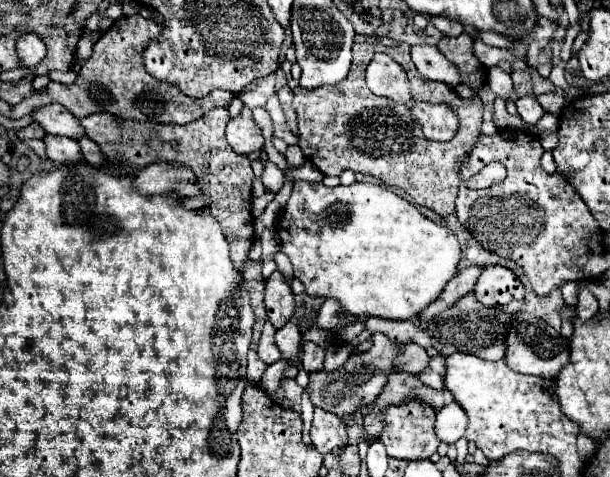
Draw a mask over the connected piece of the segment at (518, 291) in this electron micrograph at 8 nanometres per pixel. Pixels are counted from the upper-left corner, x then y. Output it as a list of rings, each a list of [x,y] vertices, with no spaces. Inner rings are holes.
[[[496,264],[484,268],[474,294],[484,306],[504,306],[524,298],[524,286],[510,268]]]

